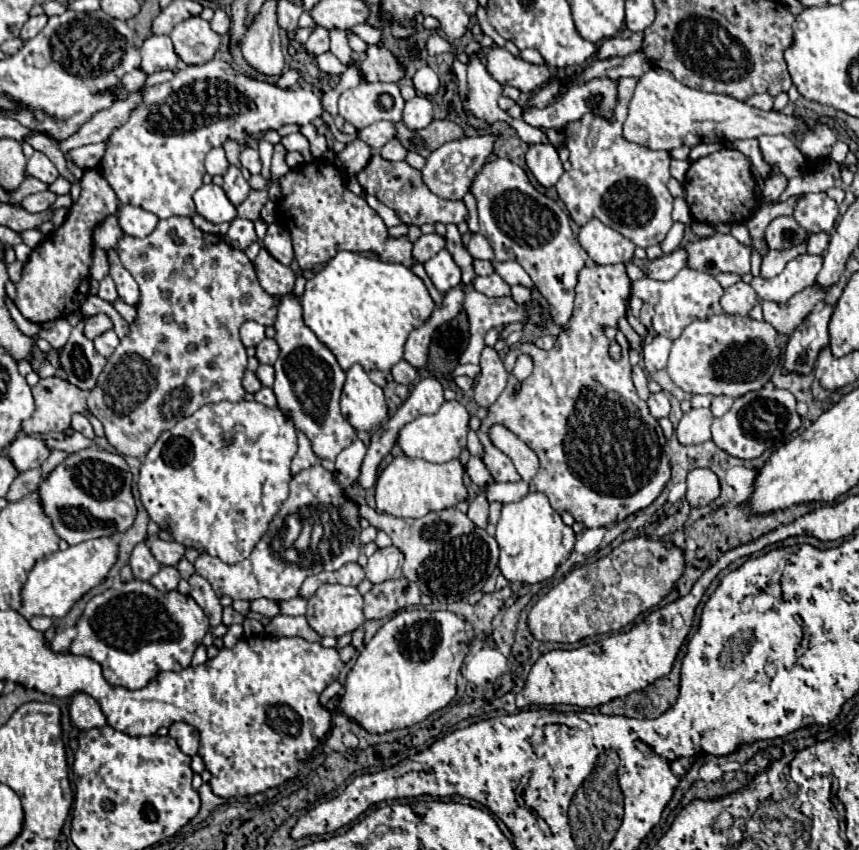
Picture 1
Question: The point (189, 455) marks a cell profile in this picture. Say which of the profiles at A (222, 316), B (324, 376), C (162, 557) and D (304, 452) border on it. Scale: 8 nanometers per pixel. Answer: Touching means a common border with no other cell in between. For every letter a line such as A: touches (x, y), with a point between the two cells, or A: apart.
A: touches (188, 416)
B: touches (287, 418)
C: touches (180, 543)
D: touches (295, 453)

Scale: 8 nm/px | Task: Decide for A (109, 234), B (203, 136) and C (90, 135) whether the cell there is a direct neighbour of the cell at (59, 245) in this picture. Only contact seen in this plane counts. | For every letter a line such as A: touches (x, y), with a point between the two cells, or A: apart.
A: touches (97, 227)
B: touches (110, 185)
C: apart

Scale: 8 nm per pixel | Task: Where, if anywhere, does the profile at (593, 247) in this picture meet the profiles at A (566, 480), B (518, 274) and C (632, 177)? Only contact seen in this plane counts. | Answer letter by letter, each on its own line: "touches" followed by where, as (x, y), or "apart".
A: touches (608, 264)
B: apart
C: touches (611, 228)

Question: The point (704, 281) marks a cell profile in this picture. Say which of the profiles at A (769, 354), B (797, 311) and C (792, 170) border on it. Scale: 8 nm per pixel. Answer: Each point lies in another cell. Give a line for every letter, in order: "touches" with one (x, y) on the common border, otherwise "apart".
A: touches (697, 318)
B: apart
C: apart

